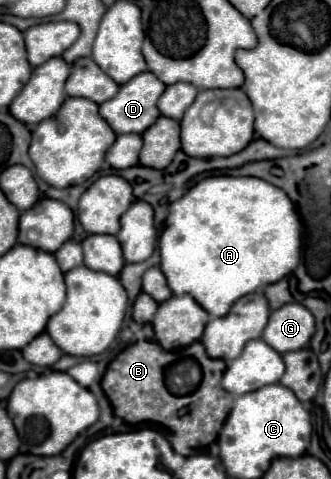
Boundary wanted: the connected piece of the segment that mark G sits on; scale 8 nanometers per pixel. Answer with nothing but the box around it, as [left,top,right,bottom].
[263,304,315,354]

